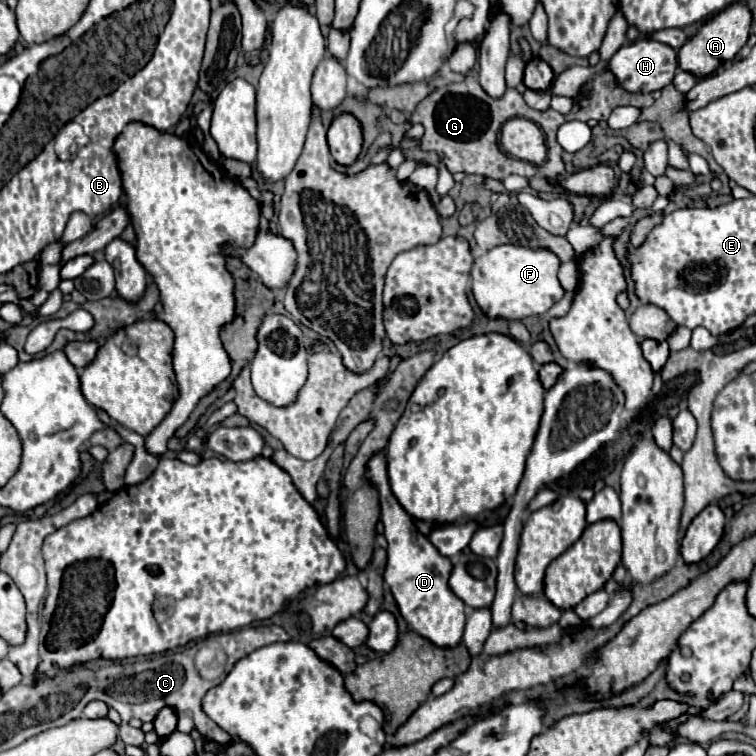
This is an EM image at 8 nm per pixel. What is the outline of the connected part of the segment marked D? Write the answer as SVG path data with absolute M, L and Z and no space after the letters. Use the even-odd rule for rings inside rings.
M379 451L369 459L365 479L379 493L381 521L385 527L385 539L389 543L387 567L383 577L387 579L387 585L391 589L391 595L395 597L401 617L415 629L415 633L429 639L437 647L457 647L465 629L465 611L463 611L465 605L459 597L453 595L453 591L447 585L447 579L453 567L451 561L439 555L433 543L423 533L419 533L411 515L403 511L403 507L391 493L389 479L387 479L387 461L383 457L383 451Z

